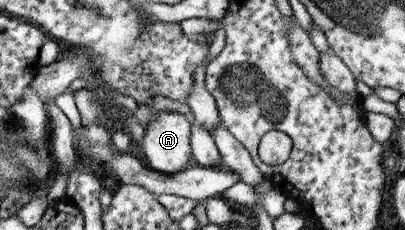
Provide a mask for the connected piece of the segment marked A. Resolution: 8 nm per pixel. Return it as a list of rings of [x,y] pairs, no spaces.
[[[155,111],[153,121],[143,129],[141,151],[150,170],[179,174],[190,157],[189,122],[177,112]]]

